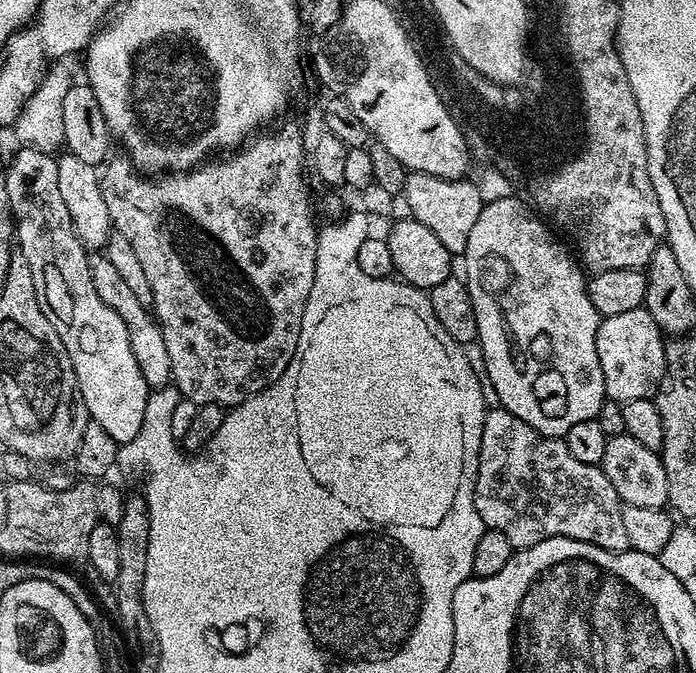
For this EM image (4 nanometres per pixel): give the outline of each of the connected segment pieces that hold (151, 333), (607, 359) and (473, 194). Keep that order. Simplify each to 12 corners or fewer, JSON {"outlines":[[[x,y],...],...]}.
{"outlines":[[[103,258],[90,264],[98,298],[130,334],[149,389],[172,379],[156,317]],[[643,307],[603,317],[605,397],[655,397],[666,375],[658,322]],[[405,175],[411,219],[453,254],[485,205],[471,179]]]}

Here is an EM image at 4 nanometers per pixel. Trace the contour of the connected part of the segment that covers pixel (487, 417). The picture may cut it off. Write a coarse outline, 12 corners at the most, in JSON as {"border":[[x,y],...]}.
{"border":[[502,407],[484,414],[474,506],[513,549],[631,549],[622,501]]}

